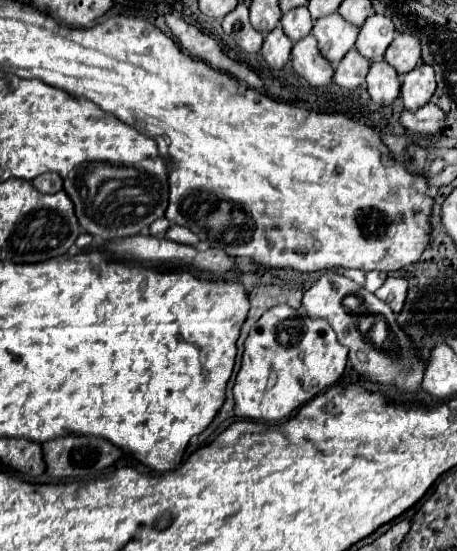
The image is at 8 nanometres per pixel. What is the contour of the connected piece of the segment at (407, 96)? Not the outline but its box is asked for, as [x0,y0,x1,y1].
[402,63,436,111]

